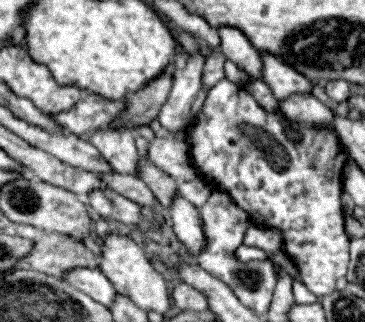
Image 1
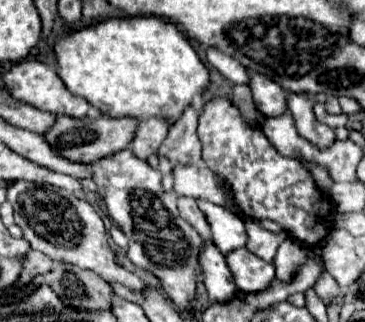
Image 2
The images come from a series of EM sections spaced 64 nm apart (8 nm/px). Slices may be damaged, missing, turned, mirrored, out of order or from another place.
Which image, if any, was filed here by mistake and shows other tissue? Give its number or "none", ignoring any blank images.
none

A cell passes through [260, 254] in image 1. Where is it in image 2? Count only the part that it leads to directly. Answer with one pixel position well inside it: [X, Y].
[251, 274]

